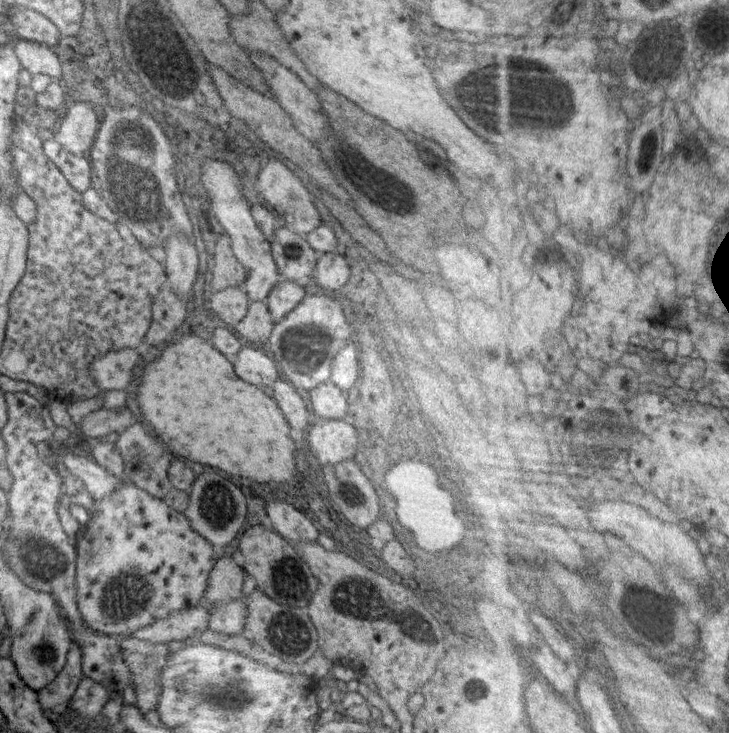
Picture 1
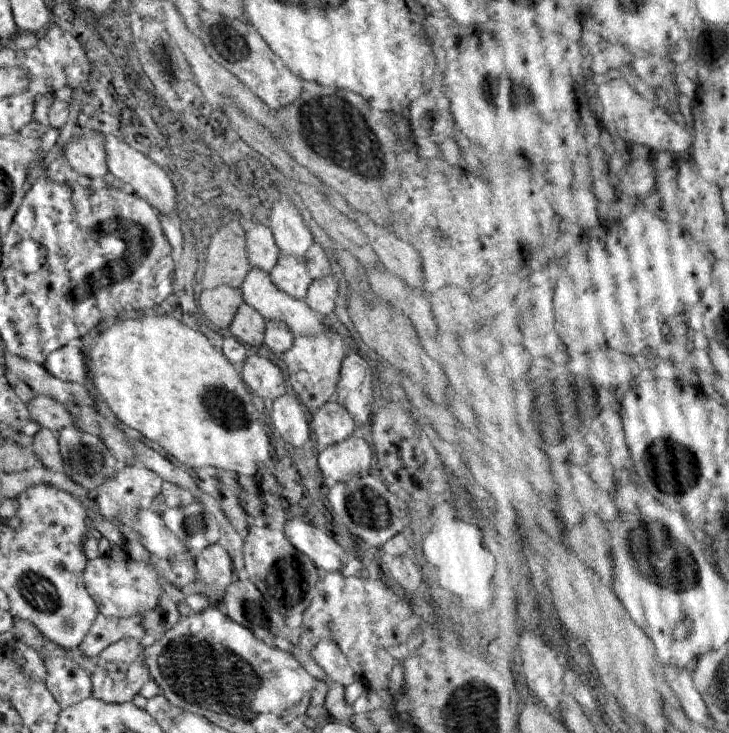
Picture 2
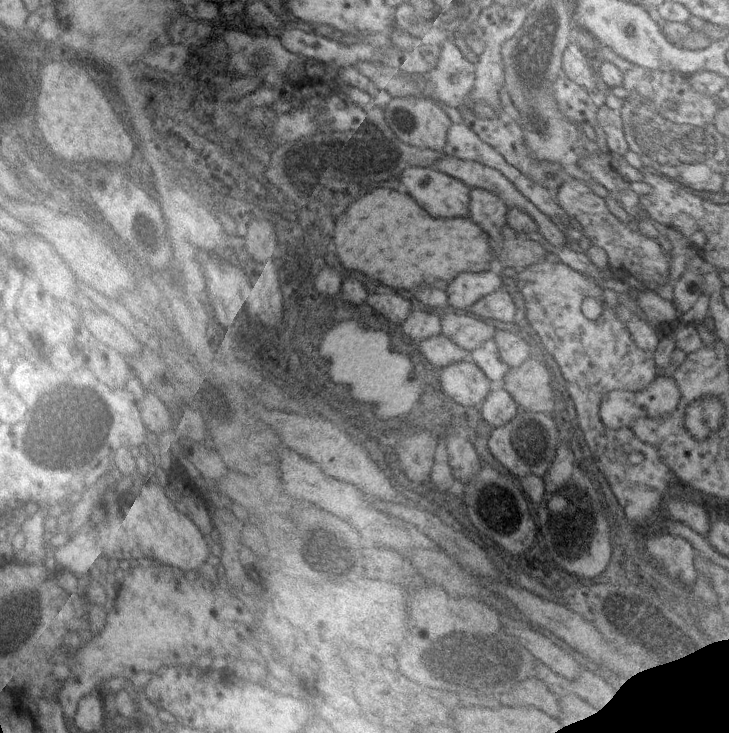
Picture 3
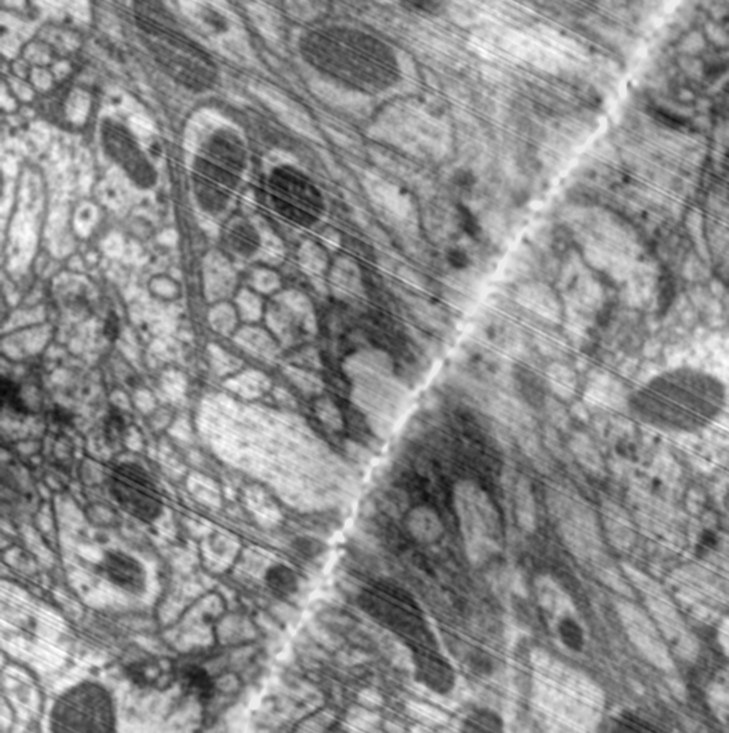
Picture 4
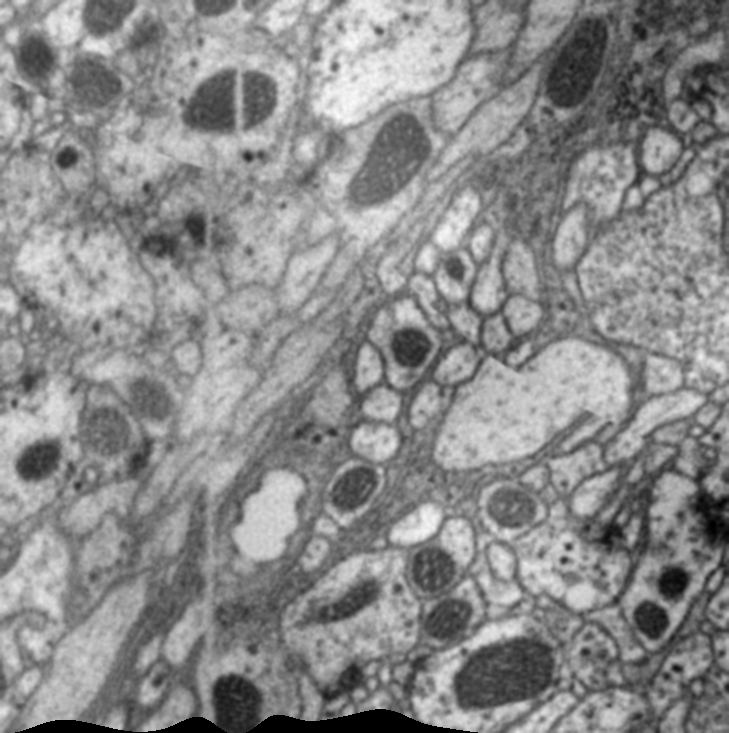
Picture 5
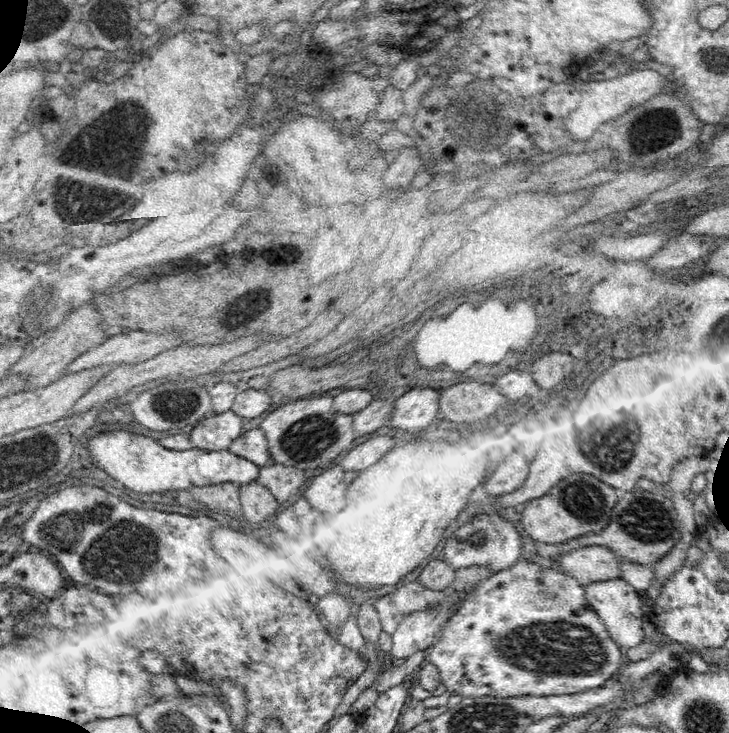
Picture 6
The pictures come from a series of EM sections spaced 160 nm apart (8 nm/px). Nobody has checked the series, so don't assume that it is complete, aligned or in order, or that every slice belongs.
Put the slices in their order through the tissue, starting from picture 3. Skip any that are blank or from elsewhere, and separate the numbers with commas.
3, 4, 6, 1, 5, 2

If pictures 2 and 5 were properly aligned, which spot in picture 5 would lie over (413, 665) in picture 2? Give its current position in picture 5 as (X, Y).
(300, 656)

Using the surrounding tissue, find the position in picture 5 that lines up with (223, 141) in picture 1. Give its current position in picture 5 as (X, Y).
(518, 155)

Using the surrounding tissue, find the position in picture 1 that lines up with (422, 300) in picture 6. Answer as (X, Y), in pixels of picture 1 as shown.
(435, 405)

